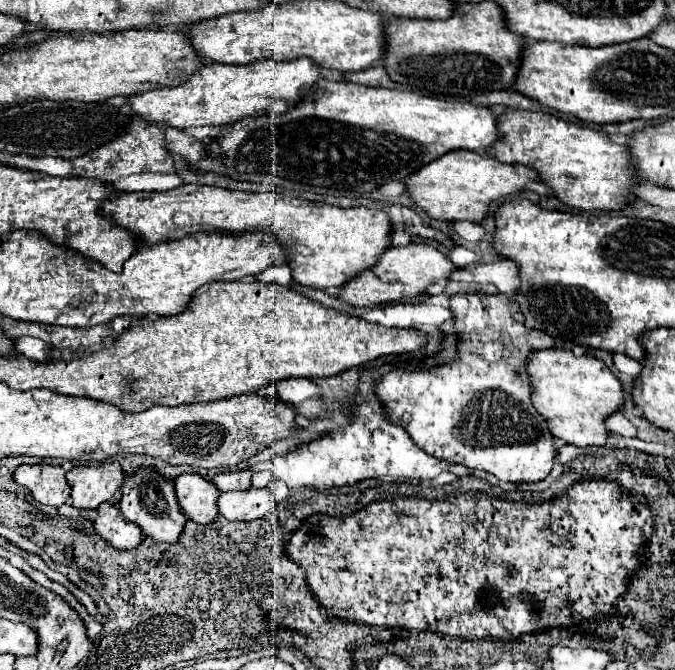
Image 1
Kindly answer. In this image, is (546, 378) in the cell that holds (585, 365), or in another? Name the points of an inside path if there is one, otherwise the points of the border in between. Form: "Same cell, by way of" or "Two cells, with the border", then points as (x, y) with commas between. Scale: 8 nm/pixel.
Same cell, by way of (549, 379)

